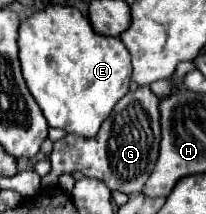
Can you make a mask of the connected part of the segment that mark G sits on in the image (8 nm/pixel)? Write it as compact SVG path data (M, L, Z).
M138 87L136 91L126 93L116 103L116 107L110 111L94 139L68 133L60 141L56 141L54 151L50 155L52 171L46 177L42 177L42 187L54 187L58 185L60 175L80 171L86 177L104 181L112 191L118 189L126 195L138 193L148 181L158 159L162 139L160 101L162 97L158 97L150 87Z

